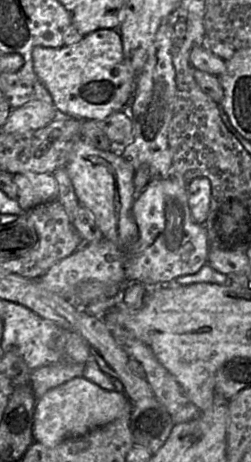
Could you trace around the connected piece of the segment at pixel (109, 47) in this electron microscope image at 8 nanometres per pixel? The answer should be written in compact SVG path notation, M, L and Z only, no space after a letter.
M100 28L83 36L76 44L59 48L36 46L32 52L34 71L52 97L60 115L76 119L102 120L127 108L135 87L135 71L123 53L119 29Z

